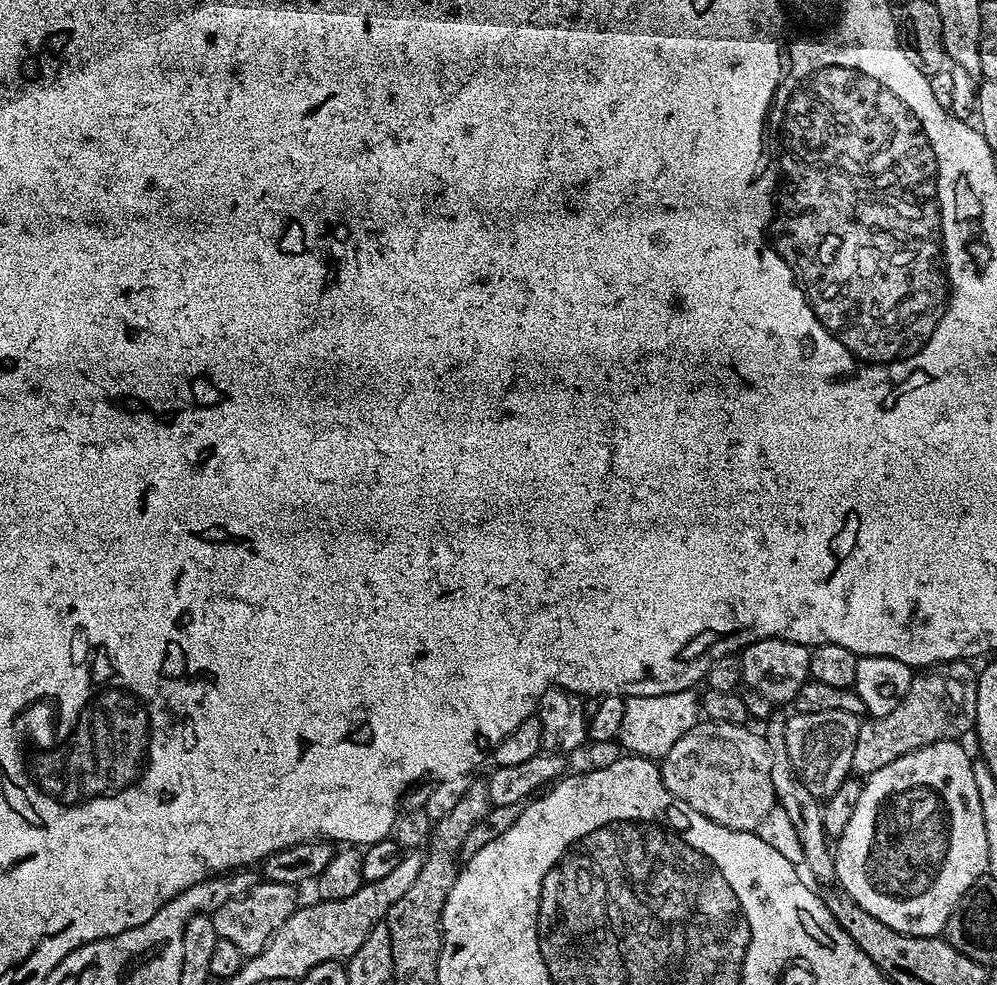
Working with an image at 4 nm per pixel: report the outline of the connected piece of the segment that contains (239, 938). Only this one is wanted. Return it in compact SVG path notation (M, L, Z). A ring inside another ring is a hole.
M253 883L250 891L243 896L236 896L233 900L216 905L211 917L217 937L238 946L245 958L258 955L271 942L282 922L286 922L286 918L296 912L296 892L297 889L290 884Z

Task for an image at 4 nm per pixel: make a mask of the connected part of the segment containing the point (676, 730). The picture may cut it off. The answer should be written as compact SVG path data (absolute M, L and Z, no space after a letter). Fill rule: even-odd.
M693 689L674 694L629 696L625 699L625 715L617 736L619 745L627 752L642 758L662 758L678 738L688 733L700 718L700 698Z

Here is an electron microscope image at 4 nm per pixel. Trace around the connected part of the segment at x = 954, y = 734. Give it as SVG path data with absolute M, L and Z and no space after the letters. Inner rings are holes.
M951 660L945 664L934 664L930 668L923 669L919 674L913 675L912 685L906 694L906 698L902 698L902 702L898 702L898 706L894 706L894 710L890 710L890 714L885 716L877 716L875 718L868 718L861 723L858 730L858 742L854 746L854 758L852 759L852 772L857 777L867 778L874 770L878 770L882 766L890 766L890 762L894 762L894 758L902 758L902 754L910 754L914 750L918 750L922 746L930 746L934 742L942 742L943 740L960 740L964 735L971 733L976 726L976 703L978 702L978 690L976 689L976 682L978 679L977 669L967 660Z

